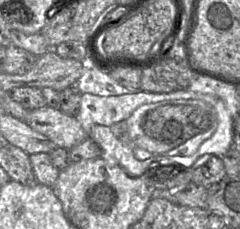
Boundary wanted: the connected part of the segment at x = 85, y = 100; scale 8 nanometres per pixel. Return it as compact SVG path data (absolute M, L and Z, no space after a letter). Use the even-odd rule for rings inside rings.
M180 90L170 93L140 91L119 96L98 96L85 93L81 95L80 108L76 118L89 137L89 131L93 125L111 127L120 121L126 121L141 105L170 99L202 100L207 103L207 101L211 102L212 96Z

